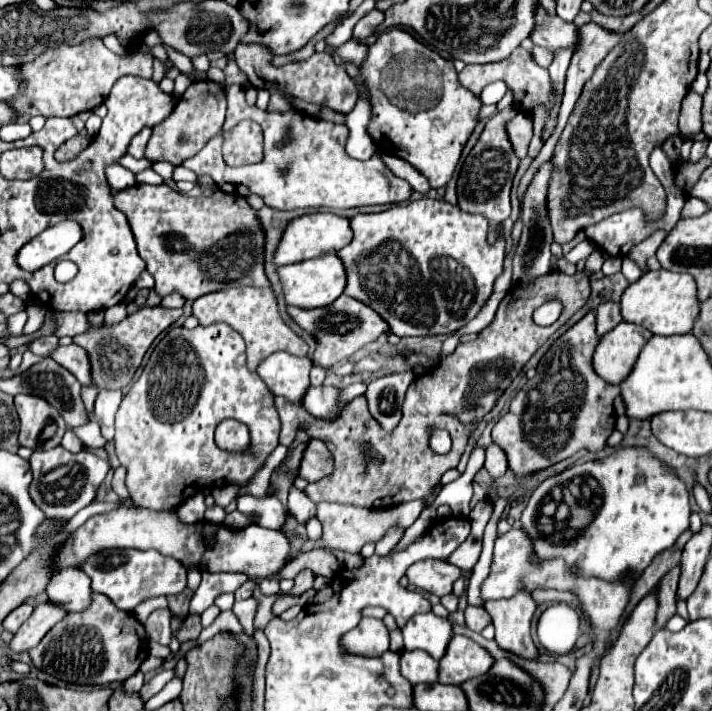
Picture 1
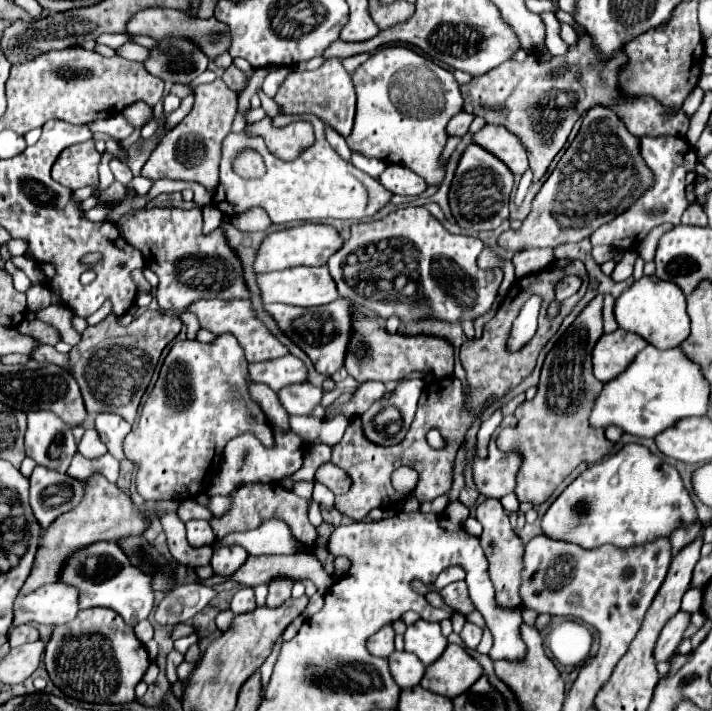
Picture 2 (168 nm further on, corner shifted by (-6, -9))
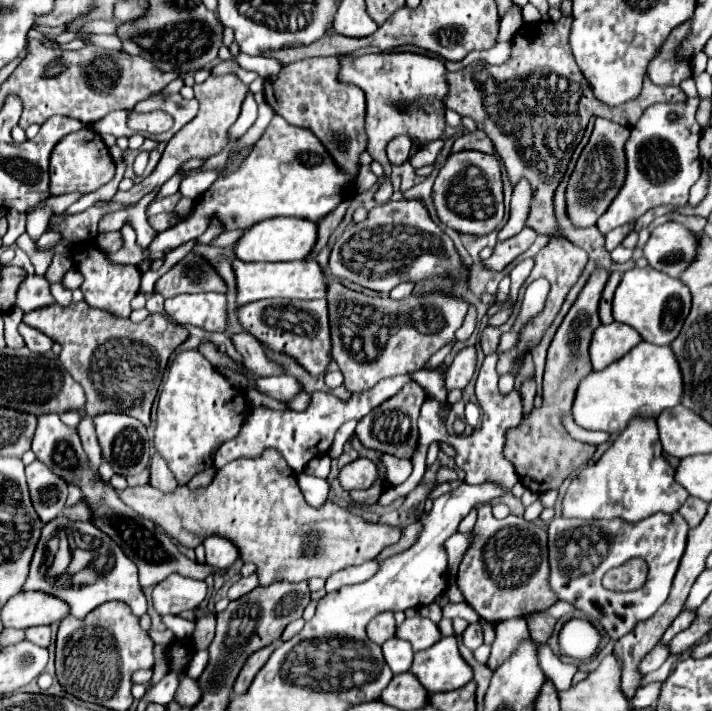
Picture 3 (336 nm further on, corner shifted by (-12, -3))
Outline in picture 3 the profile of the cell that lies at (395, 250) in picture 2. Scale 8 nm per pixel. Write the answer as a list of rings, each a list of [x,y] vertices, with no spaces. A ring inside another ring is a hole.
[[[420,200],[376,204],[366,220],[348,226],[336,240],[330,252],[328,270],[334,278],[346,278],[380,294],[388,294],[402,282],[418,284],[432,274],[466,274],[466,266],[462,264],[452,240],[436,222],[432,222]]]

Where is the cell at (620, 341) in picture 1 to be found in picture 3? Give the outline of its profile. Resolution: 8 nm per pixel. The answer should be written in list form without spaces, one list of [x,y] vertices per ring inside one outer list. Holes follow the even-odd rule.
[[[612,322],[608,326],[596,328],[596,332],[592,334],[592,340],[590,340],[592,368],[602,370],[604,366],[612,364],[614,360],[620,360],[620,356],[630,352],[640,342],[642,342],[640,334],[620,322]]]

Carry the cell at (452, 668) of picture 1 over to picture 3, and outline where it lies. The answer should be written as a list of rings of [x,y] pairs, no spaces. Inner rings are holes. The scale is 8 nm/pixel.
[[[456,636],[440,638],[432,648],[414,652],[410,672],[428,692],[458,690],[472,680],[472,668],[462,660]]]

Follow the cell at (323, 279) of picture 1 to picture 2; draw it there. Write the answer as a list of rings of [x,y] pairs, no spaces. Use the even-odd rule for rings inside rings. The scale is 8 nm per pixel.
[[[296,266],[280,272],[270,272],[270,274],[258,274],[258,286],[262,290],[262,300],[264,304],[270,302],[282,302],[290,306],[324,306],[330,304],[338,298],[336,282],[330,278],[328,266],[318,266],[318,268],[308,268],[308,266]]]

